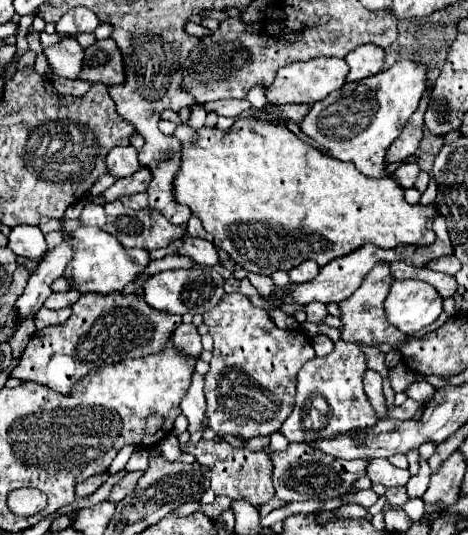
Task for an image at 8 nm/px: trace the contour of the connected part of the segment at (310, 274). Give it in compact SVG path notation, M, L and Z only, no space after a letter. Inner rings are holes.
M303 262L301 266L295 266L293 270L289 270L289 278L291 278L291 282L303 284L303 282L313 280L317 276L317 272L319 272L317 262Z

